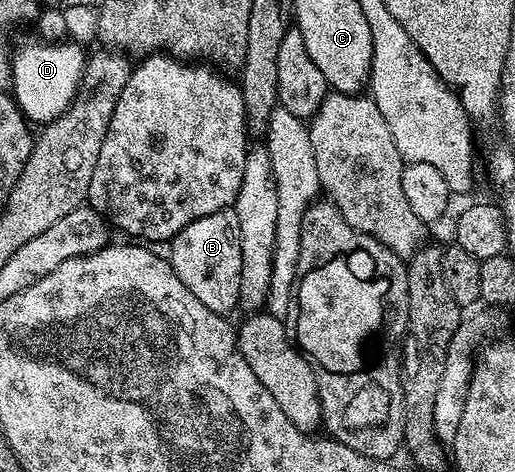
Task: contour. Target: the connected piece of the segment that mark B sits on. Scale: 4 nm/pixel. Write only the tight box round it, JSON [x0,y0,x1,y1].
[169,208,241,314]

